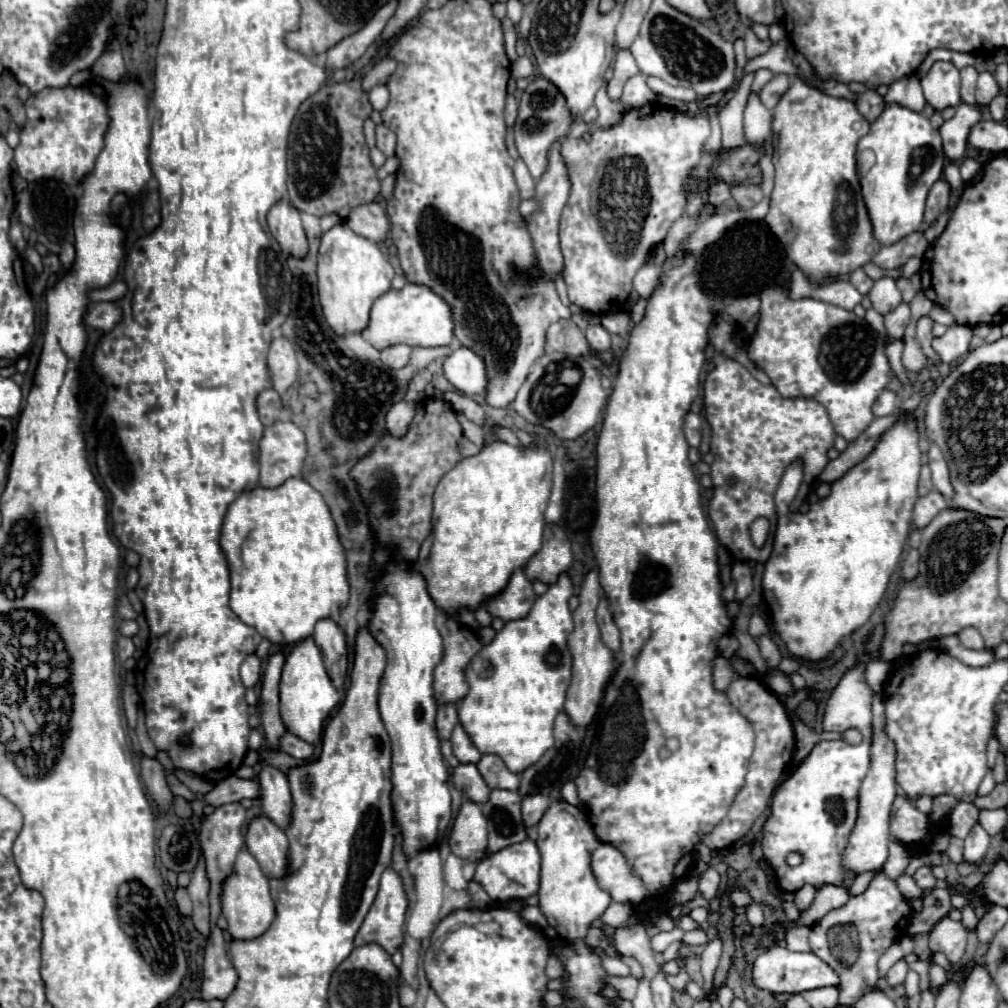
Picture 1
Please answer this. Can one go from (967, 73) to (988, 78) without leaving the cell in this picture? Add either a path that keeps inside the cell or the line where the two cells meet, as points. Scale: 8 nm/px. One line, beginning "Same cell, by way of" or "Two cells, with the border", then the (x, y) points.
Two cells, with the border (977, 104), (975, 92), (979, 72)

